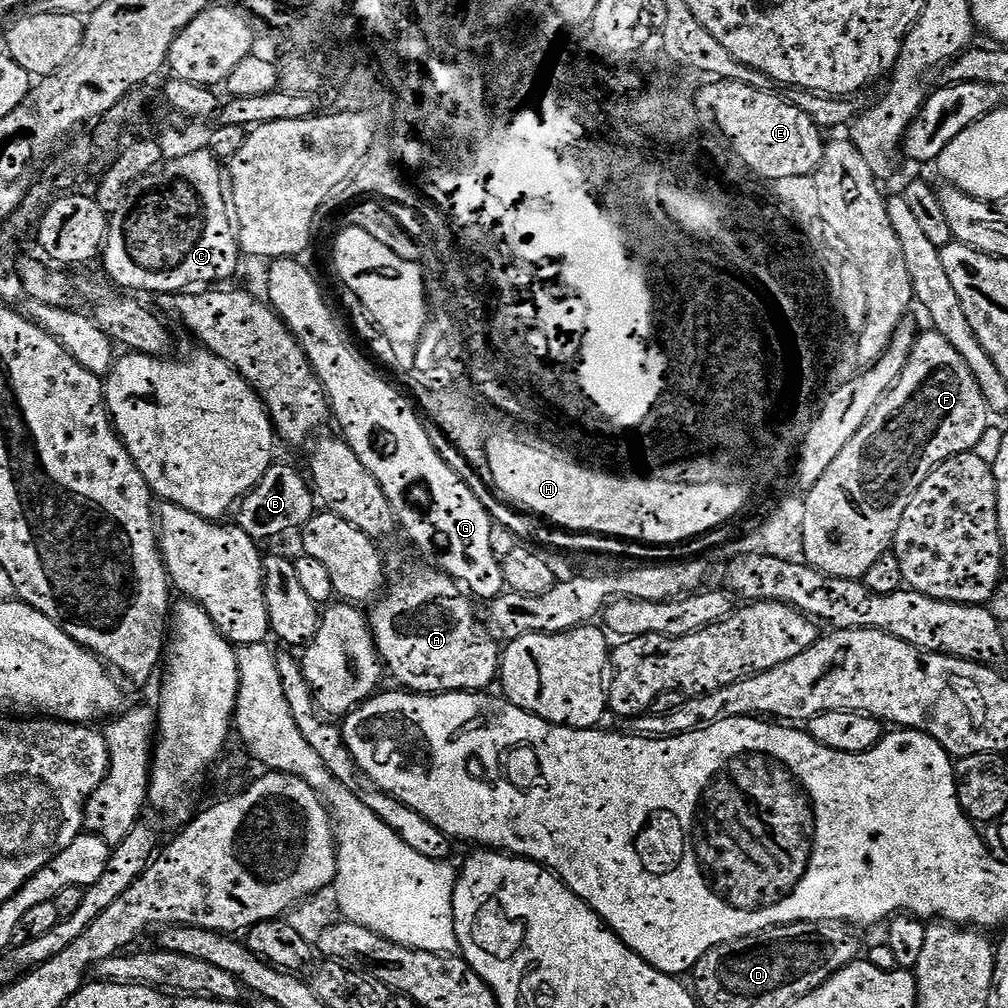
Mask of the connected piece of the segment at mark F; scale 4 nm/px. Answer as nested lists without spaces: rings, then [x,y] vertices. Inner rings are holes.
[[[927,331],[917,335],[909,361],[893,387],[874,406],[865,424],[804,496],[804,559],[826,576],[860,580],[866,570],[895,545],[898,522],[902,522],[902,514],[906,514],[906,506],[910,506],[910,498],[914,498],[918,486],[951,456],[973,451],[977,447],[975,444],[988,432],[990,405],[977,375],[942,334]]]

